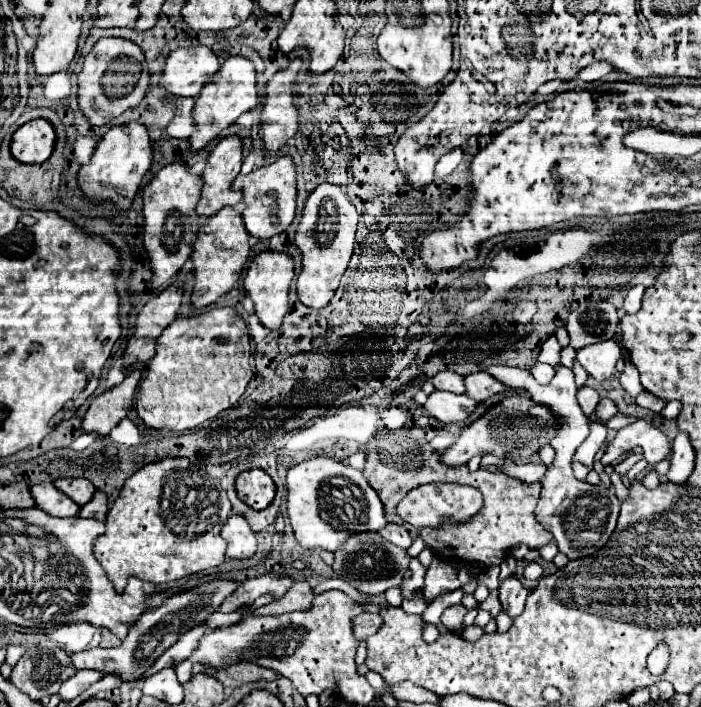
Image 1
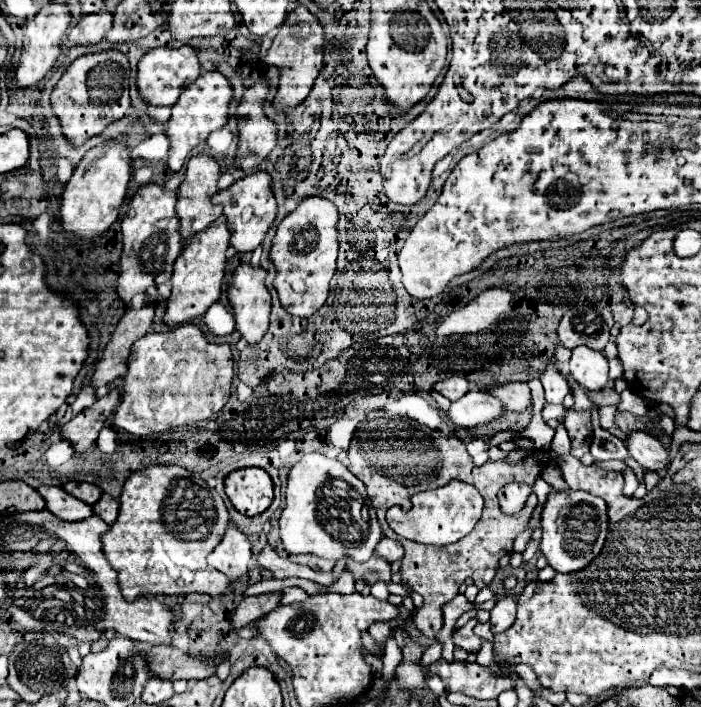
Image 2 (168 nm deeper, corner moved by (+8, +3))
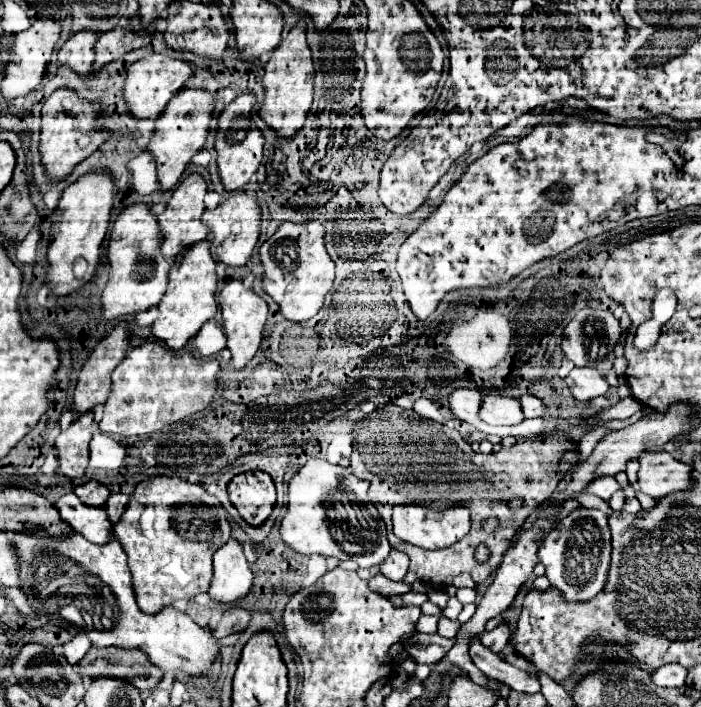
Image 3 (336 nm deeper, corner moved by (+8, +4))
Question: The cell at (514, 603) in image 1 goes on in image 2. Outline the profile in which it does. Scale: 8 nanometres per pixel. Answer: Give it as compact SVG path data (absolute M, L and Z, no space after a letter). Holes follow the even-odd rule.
M501 598L495 608L491 610L491 632L499 634L511 628L511 624L515 622L515 612L517 612L517 602L513 598Z

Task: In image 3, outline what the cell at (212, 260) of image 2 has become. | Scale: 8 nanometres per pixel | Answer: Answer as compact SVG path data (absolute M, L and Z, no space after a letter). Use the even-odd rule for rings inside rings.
M201 241L199 245L191 245L183 253L183 257L173 263L169 271L169 287L165 297L159 303L159 319L153 323L151 333L161 339L171 349L183 349L191 337L203 327L207 319L211 319L217 311L217 301L213 293L217 291L217 273L215 261L211 257L211 241Z

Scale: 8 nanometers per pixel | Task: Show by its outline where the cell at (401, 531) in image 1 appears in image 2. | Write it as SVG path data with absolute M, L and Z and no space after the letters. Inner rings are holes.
M381 538L381 542L377 544L377 550L375 550L375 554L377 554L379 558L383 558L385 562L393 564L395 560L401 560L405 552L403 552L403 546L401 546L401 542L397 542L397 540L391 540L391 538Z

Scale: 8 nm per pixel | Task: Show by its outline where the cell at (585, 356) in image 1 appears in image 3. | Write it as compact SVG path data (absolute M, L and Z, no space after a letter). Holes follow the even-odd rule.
M575 367L567 377L565 383L571 389L571 395L575 399L587 401L587 399L595 399L599 395L605 395L609 391L609 383L605 381L603 375L597 373L597 369L593 367Z

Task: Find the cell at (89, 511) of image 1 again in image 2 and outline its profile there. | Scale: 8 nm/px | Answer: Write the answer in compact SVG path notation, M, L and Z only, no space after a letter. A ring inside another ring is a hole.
M103 494L103 498L93 506L95 514L99 518L103 518L107 524L113 524L117 520L117 512L119 512L119 500L109 496L109 494Z

